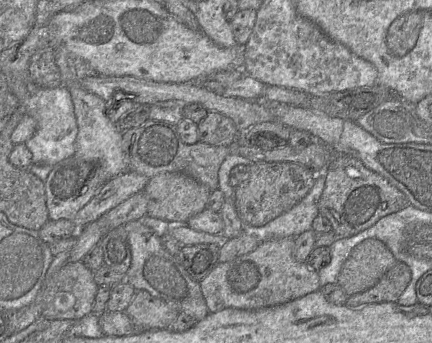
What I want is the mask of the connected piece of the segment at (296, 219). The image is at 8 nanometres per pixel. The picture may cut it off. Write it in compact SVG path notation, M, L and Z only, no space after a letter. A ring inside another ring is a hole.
M324 173L317 174L313 187L295 206L261 227L242 223L243 232L257 237L261 242L285 237L296 238L301 233L312 230L313 220L319 214L318 202L324 187Z

